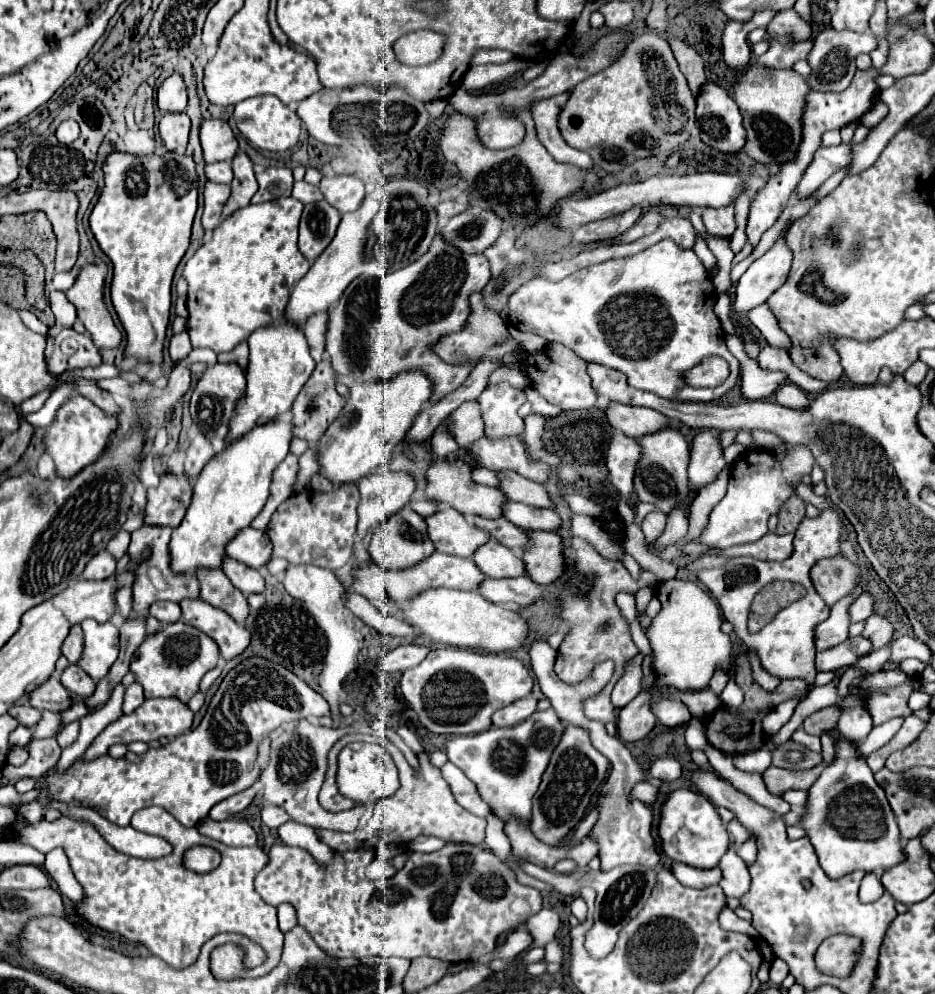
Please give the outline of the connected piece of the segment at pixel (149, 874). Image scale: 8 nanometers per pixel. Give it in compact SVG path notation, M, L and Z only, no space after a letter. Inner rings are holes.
M142 809L134 813L132 827L164 837L174 845L174 851L156 861L128 857L110 847L92 825L68 817L60 817L52 823L46 819L36 825L22 823L20 841L36 849L64 847L72 873L86 893L86 901L78 905L80 917L92 925L118 931L126 939L146 945L152 955L160 957L174 969L192 965L200 947L210 937L218 933L240 933L260 945L266 953L264 963L256 967L256 977L270 973L280 961L284 935L278 929L276 907L264 903L254 891L254 877L268 863L268 855L260 847L234 849L212 841L196 829L180 825L168 811L162 809ZM196 845L220 847L220 867L210 873L194 873L186 869L182 863L184 853Z

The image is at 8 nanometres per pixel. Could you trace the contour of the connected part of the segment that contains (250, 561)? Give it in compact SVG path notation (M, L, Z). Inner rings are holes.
M252 527L242 529L234 541L226 547L228 557L252 567L252 569L264 569L266 563L272 557L272 543L268 541L266 533L260 533Z

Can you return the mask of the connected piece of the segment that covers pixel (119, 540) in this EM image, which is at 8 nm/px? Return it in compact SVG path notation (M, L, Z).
M120 529L120 533L116 533L116 537L112 537L112 541L108 543L108 551L116 559L120 559L124 555L124 551L128 549L128 543L130 543L130 533L124 531L124 529Z

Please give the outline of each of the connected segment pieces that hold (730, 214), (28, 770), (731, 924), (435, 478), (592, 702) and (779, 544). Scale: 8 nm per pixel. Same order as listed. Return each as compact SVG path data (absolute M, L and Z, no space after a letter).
M722 207L722 209L704 209L702 213L704 225L708 229L710 235L718 235L718 237L730 237L736 229L734 225L734 207Z
M36 739L30 743L28 747L30 757L24 765L14 767L14 765L6 765L2 769L2 775L8 781L18 781L22 777L32 777L32 779L40 779L48 769L52 769L56 765L56 761L60 759L60 745L58 741L52 739Z
M724 907L722 909L722 913L720 913L720 925L726 929L726 931L738 931L738 933L746 933L746 935L750 935L750 937L754 937L754 939L758 939L760 935L756 933L756 929L752 927L752 923L750 921L744 921L744 919L740 919L732 909L728 909L728 907Z
M438 459L428 471L426 471L426 497L438 501L438 503L446 503L452 505L454 509L458 509L464 515L476 515L476 517L484 517L484 519L500 519L500 505L504 505L504 501L508 501L502 493L502 489L498 487L486 487L486 485L478 485L472 481L470 477L472 467L466 465L464 461L456 461L456 463L448 463L444 459Z
M610 681L598 695L586 699L586 717L590 721L600 721L600 723L610 723L616 721L616 707L610 701L610 693L616 681Z
M766 533L760 541L748 543L748 545L738 545L730 547L724 551L710 551L710 555L728 555L728 557L754 557L762 561L782 561L792 555L792 539L794 535L776 535L776 533Z

